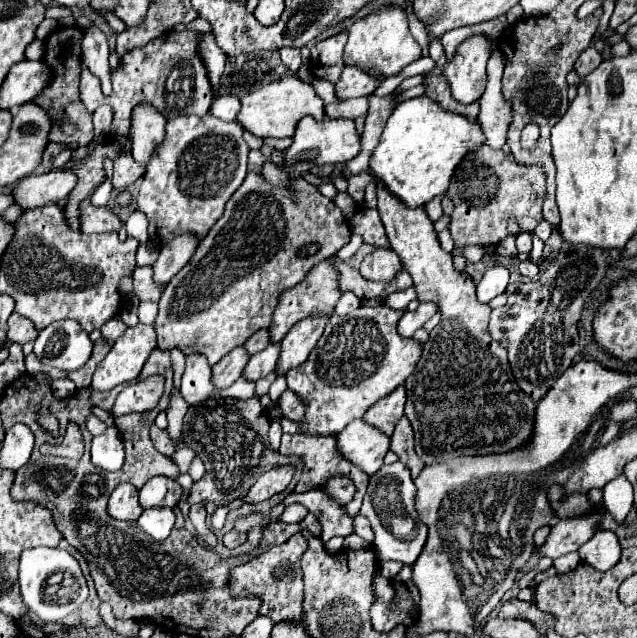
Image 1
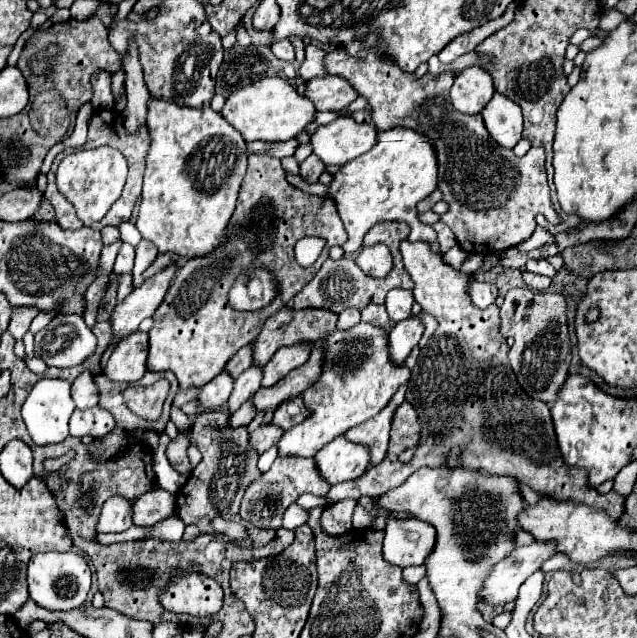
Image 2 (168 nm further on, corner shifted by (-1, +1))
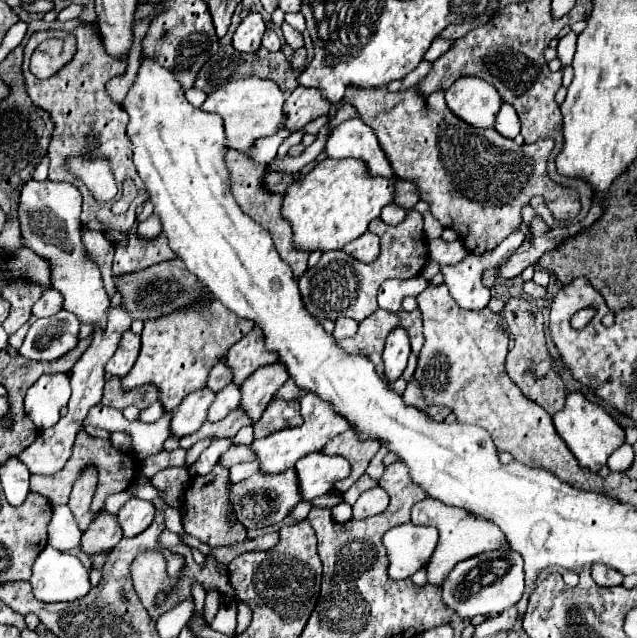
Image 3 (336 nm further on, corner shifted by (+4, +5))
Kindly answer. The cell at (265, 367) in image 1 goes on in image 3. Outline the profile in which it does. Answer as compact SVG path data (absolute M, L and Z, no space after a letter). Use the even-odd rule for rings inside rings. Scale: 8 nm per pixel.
M230 383L220 393L216 393L216 399L210 405L210 409L208 409L206 421L216 423L216 421L224 419L230 411L234 411L238 407L238 403L240 403L240 387L236 387L236 385Z

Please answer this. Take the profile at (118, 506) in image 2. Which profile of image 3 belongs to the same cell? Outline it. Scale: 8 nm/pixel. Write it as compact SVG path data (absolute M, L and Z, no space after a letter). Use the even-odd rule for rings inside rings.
M100 513L96 521L84 531L80 547L88 557L110 553L110 549L116 547L116 543L122 539L120 527L116 525L116 517L108 513Z

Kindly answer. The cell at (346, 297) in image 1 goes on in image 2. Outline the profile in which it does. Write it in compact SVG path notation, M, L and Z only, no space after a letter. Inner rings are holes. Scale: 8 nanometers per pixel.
M355 307L345 309L345 311L339 315L337 327L339 327L339 329L349 329L349 327L353 327L359 319L361 319L361 311L359 311L359 309L355 309Z

